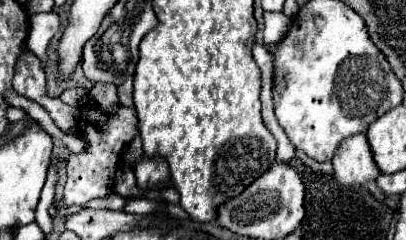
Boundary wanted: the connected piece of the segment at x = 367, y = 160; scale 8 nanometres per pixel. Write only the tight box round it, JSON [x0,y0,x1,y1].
[331,134,381,188]

